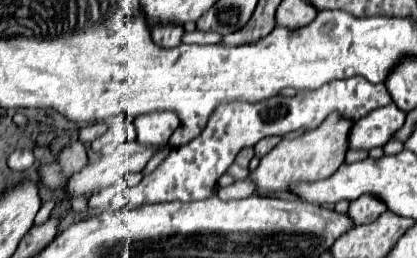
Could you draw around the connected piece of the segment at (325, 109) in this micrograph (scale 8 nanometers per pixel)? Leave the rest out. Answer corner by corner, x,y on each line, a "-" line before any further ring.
326,84
318,90
300,90
296,96
274,96
254,104
234,102
220,106
214,110
206,130
198,138
186,146
174,148
152,174
144,176
138,186
130,188
130,204
142,206
172,200
206,200
210,198
216,180
234,162
236,154
246,146
254,146
260,138
284,136
286,132
302,128
314,130
332,112
338,112
342,118
356,122
372,110
388,106
390,102
392,98
384,84

